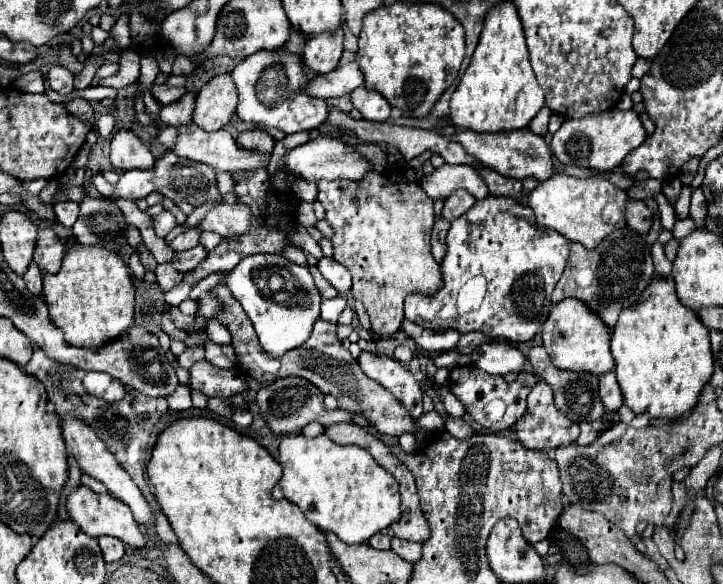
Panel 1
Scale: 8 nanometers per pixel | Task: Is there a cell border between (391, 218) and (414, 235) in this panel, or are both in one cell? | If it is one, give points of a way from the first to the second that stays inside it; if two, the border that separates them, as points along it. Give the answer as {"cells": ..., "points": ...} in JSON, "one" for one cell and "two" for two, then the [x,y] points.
{"cells":"one","points":[[403,228]]}

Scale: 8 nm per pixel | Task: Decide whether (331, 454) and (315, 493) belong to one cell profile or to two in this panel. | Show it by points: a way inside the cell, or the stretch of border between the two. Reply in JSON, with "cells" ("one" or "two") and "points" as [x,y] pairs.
{"cells":"one","points":[[319,473]]}

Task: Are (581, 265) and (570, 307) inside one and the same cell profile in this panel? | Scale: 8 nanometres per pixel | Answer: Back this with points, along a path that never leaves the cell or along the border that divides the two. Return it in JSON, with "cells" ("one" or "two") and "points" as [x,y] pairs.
{"cells":"two","points":[[553,304],[561,302],[564,298],[579,298],[586,302],[596,314],[599,314],[601,321],[604,321],[604,324],[611,329]]}

